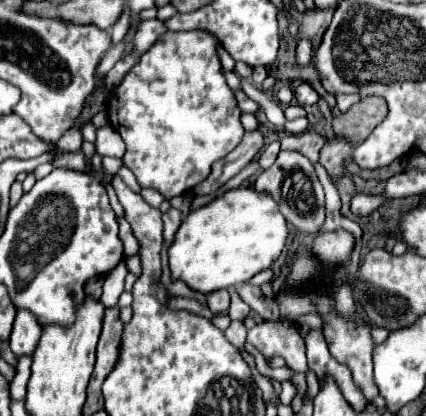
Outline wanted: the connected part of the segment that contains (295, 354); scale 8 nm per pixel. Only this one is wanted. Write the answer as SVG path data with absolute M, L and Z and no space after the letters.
M265 321L248 331L246 341L257 348L266 360L281 356L293 371L303 371L308 385L308 397L312 400L319 391L319 383L305 359L305 343L293 321Z

